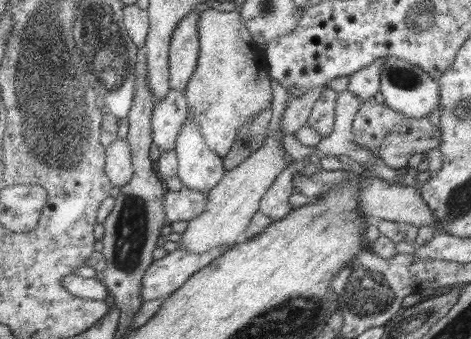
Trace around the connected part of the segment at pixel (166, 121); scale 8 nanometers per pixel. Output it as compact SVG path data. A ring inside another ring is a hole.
M169 90L163 99L159 99L154 103L151 120L151 138L152 145L159 150L173 150L178 132L181 130L182 124L186 121L188 115L187 103L185 101L184 92Z

